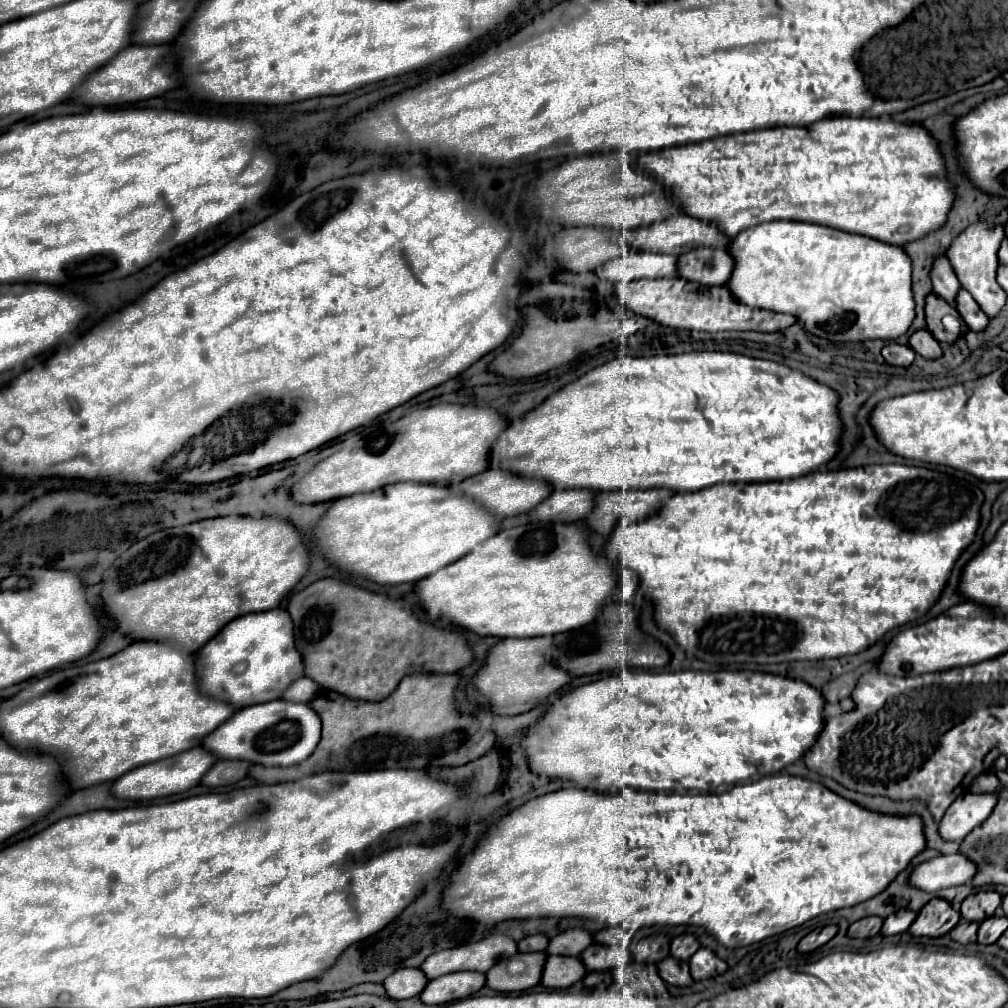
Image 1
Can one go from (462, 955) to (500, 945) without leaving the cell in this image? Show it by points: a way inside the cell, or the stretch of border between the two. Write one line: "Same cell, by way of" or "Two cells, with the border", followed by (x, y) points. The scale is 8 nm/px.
Same cell, by way of (481, 949)

